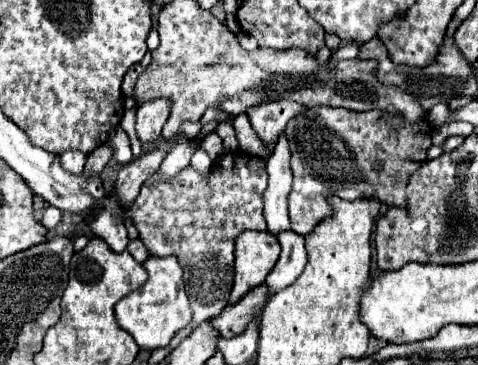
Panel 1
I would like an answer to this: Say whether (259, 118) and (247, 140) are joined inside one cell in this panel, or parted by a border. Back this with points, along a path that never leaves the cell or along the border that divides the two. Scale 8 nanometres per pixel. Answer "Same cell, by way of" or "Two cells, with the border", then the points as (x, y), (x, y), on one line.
Two cells, with the border (247, 113), (248, 120), (250, 120), (252, 128), (256, 131), (256, 134), (263, 140), (265, 146)

